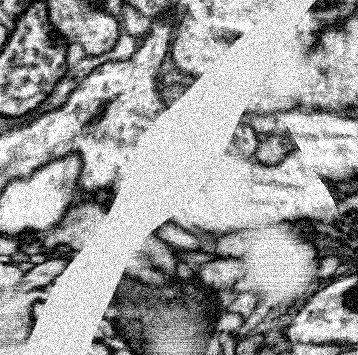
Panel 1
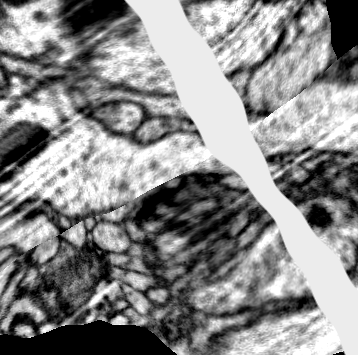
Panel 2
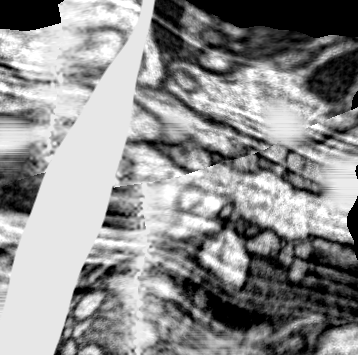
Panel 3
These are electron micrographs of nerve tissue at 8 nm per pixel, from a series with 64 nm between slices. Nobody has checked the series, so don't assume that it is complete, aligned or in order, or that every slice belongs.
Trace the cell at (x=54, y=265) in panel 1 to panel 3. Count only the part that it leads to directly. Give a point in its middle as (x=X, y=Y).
(x=90, y=303)

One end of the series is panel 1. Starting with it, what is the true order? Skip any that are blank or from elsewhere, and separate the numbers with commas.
1, 2, 3

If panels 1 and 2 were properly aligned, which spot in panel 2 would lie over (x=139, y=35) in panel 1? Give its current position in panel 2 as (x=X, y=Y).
(x=24, y=72)

